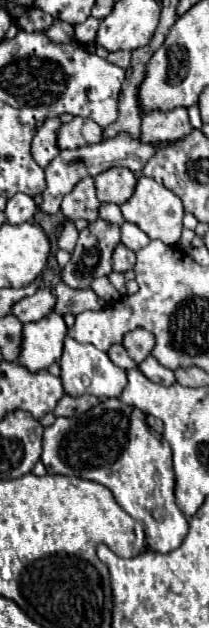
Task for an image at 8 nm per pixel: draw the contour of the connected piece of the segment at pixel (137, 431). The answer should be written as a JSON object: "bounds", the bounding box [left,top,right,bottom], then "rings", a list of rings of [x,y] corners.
{"bounds":[41,398,189,552],"rings":[[[107,398],[101,400],[97,406],[87,410],[81,416],[73,418],[57,418],[51,426],[45,428],[43,432],[43,452],[41,452],[41,462],[47,468],[49,474],[63,474],[63,476],[79,476],[85,480],[99,482],[107,486],[117,504],[131,514],[133,518],[141,520],[145,524],[145,540],[147,546],[155,552],[171,552],[181,546],[183,538],[187,536],[189,524],[183,512],[175,504],[175,472],[173,472],[173,462],[171,462],[171,448],[169,444],[163,444],[157,436],[151,434],[145,414],[139,408],[133,408],[129,404],[123,404],[119,398]]]}

